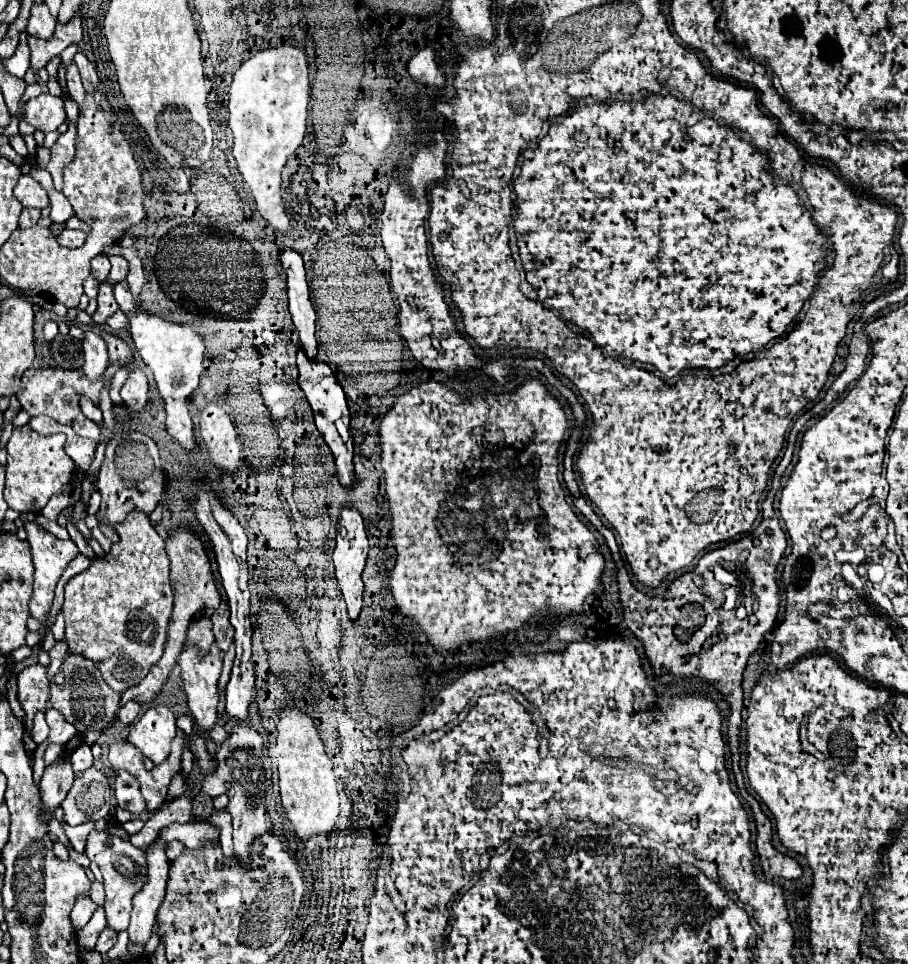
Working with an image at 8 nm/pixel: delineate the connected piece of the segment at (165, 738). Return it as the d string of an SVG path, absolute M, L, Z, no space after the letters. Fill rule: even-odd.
M159 704L149 708L139 720L131 724L127 740L137 746L153 764L161 764L171 752L175 734L177 724L175 718L171 718L171 710Z

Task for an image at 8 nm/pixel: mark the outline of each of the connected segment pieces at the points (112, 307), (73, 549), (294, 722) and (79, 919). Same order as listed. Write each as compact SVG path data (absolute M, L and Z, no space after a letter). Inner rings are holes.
M99 292L99 296L97 296L97 304L99 304L97 312L91 316L97 324L103 324L109 316L113 316L113 314L119 310L113 292Z
M23 514L21 520L25 522L25 528L29 532L27 536L27 542L31 546L31 552L33 552L33 564L35 564L35 582L33 582L33 598L29 602L29 612L35 620L39 622L45 622L47 620L47 614L51 610L51 602L53 602L53 596L55 596L55 586L61 578L61 574L65 572L65 568L69 566L69 562L79 554L77 546L71 542L71 540L59 540L55 538L53 534L45 532L37 522L35 522L35 514Z
M285 706L281 710L277 732L279 736L275 744L275 756L279 762L279 786L281 786L283 808L287 812L287 818L295 826L297 836L305 842L309 838L309 830L311 836L315 836L319 830L329 832L339 814L339 794L337 794L333 764L325 754L313 718L301 712L299 708Z
M89 894L77 896L77 902L75 902L73 910L71 910L71 924L73 924L75 932L79 932L89 922L89 918L95 912L95 908L97 908L97 904L91 900Z

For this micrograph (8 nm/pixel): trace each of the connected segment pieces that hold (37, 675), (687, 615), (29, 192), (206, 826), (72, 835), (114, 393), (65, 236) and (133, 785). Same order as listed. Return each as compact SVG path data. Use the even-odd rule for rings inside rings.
M35 664L21 670L17 684L19 684L17 696L25 710L25 732L31 732L35 714L47 710L47 700L49 700L47 668L43 668L41 664Z
M858 320L854 326L854 335L851 338L851 344L849 344L849 356L847 356L847 368L845 368L845 372L841 372L839 376L837 376L837 380L833 382L833 392L830 390L826 393L825 397L816 403L811 409L807 410L803 415L801 415L794 423L793 428L788 436L787 439L787 447L785 447L784 455L780 463L775 469L774 475L771 479L770 488L767 492L767 498L765 498L765 502L763 502L763 520L761 520L761 524L757 526L757 530L753 532L753 552L757 552L757 556L761 556L761 564L753 564L753 572L749 572L749 576L751 576L751 580L753 580L753 594L757 596L757 612L755 614L751 614L751 616L747 616L747 620L739 620L739 618L733 618L733 620L723 620L723 618L717 618L717 614L715 614L715 598L711 596L711 592L709 592L709 578L713 576L713 572L709 570L711 566L713 566L713 562L715 562L715 554L713 552L707 552L701 560L699 560L699 564L697 564L697 568L691 572L691 574L683 574L681 576L681 580L695 580L695 576L701 576L703 580L705 580L705 592L707 592L707 596L703 596L701 594L701 590L699 588L689 588L689 592L697 592L697 596L685 596L685 600L679 600L679 598L669 598L669 592L665 592L665 596L663 598L647 598L643 592L639 592L633 584L631 584L631 580L629 580L629 574L627 574L627 570L625 570L625 566L623 566L623 560L621 560L621 554L619 554L619 546L617 546L617 542L615 542L615 536L613 536L613 532L611 530L607 530L605 526L603 526L603 522L599 520L599 516L593 512L593 508L587 504L587 500L583 498L583 496L579 496L577 500L573 498L573 504L575 504L575 508L599 530L599 534L605 538L605 544L609 546L609 550L611 550L611 556L613 556L613 560L615 560L615 564L617 564L617 582L619 582L619 600L621 600L621 608L623 608L623 628L625 630L631 630L631 634L633 636L637 636L641 642L643 642L643 648L645 648L645 656L649 658L649 662L651 662L651 668L657 672L657 668L669 668L673 674L683 674L683 676L689 676L689 678L701 678L705 684L713 684L713 688L717 690L717 692L721 692L723 694L723 698L727 700L727 704L729 704L729 710L731 710L731 716L729 716L729 738L727 738L727 742L729 742L729 750L731 750L731 764L733 764L733 774L735 774L735 780L737 780L737 786L739 786L739 792L741 792L741 796L747 800L747 804L751 806L751 810L753 810L753 816L755 816L755 824L757 824L757 832L759 832L759 836L757 836L757 840L755 840L755 846L757 846L757 854L759 854L759 860L761 860L761 868L763 868L763 872L765 872L765 876L767 878L771 878L771 880L775 880L775 878L785 878L785 880L795 880L795 878L799 878L801 876L801 866L797 864L797 860L795 858L789 858L789 856L783 856L783 854L779 854L779 852L775 852L775 848L771 846L771 836L761 836L763 832L771 832L771 822L769 822L769 818L761 812L761 808L759 808L759 802L745 790L745 784L743 784L743 774L741 774L741 770L739 770L739 728L741 728L741 708L743 708L743 690L741 690L741 674L743 674L743 670L745 670L745 664L747 664L747 658L757 650L757 646L759 646L759 642L761 642L761 638L763 638L763 634L775 624L775 618L777 618L777 614L779 614L779 602L781 602L781 598L779 598L779 582L777 582L777 576L775 576L775 572L777 572L777 566L779 566L779 562L781 562L781 558L783 558L783 554L785 554L785 548L787 548L787 538L785 538L785 532L781 530L781 524L779 524L779 520L777 520L777 516L775 516L775 510L773 510L773 502L775 500L776 492L780 489L780 480L781 476L783 476L787 466L789 466L793 452L795 448L795 443L797 440L798 434L806 425L807 421L818 415L822 415L827 411L831 404L837 400L839 394L844 392L849 384L853 382L853 380L857 380L861 374L863 374L863 370L865 370L865 358L869 355L870 346L869 340L865 338L863 332L866 326L867 320ZM675 626L677 626L677 634L679 634L679 638L683 640L683 638L687 638L687 630L689 630L689 634L693 634L693 636L689 636L689 640L685 640L685 644L681 644L681 640L677 640L677 634L675 634Z
M23 174L15 186L15 198L23 206L33 206L33 208L45 208L47 206L47 194L45 188L31 178L31 174Z
M189 822L189 824L171 824L161 830L161 838L165 842L181 840L187 848L195 850L203 844L203 840L219 840L219 830L209 822Z
M89 820L75 827L69 826L66 822L62 823L66 836L68 837L73 849L78 853L83 854L85 852L87 836L89 832L94 829L94 823L95 820Z
M121 368L121 370L113 376L113 380L111 380L111 401L115 405L124 404L120 396L120 390L125 382L125 378L127 378L127 374L129 374L129 370Z
M65 228L59 236L57 236L57 242L65 248L79 248L81 244L85 244L85 238L87 234L83 230L69 230Z
M119 770L115 778L115 798L119 808L129 810L131 814L141 814L145 810L145 800L139 790L139 782L127 772Z

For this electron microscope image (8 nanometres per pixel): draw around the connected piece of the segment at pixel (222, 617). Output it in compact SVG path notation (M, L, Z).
M215 610L211 616L215 642L219 642L221 650L227 650L233 644L233 626L229 622L229 610Z

